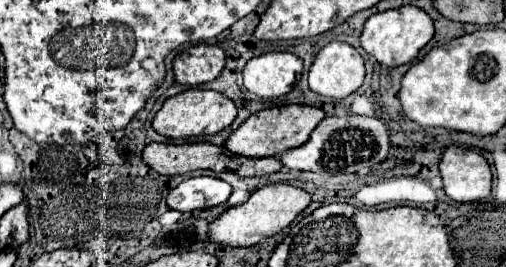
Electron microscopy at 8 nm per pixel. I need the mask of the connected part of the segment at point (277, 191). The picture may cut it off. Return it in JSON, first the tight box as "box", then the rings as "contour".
{"box":[210,184,312,246],"contour":[[[268,184],[256,190],[244,204],[228,208],[210,224],[210,240],[224,246],[254,246],[282,232],[312,202],[312,194],[288,184]]]}

